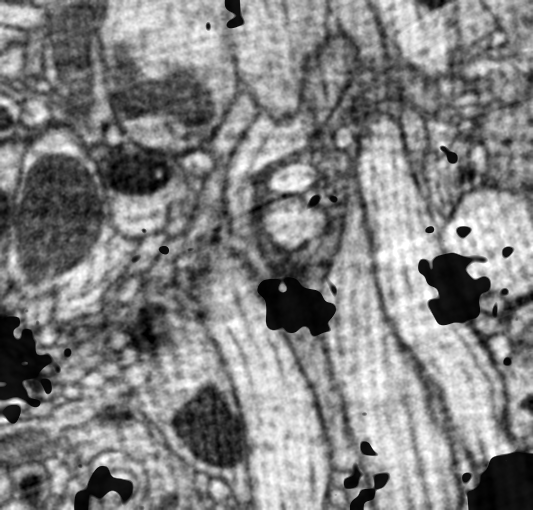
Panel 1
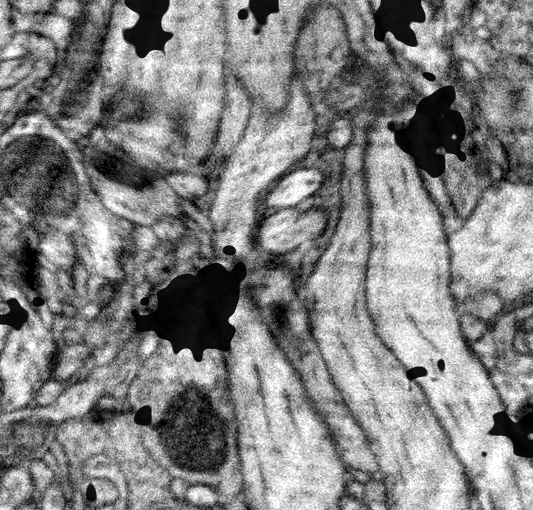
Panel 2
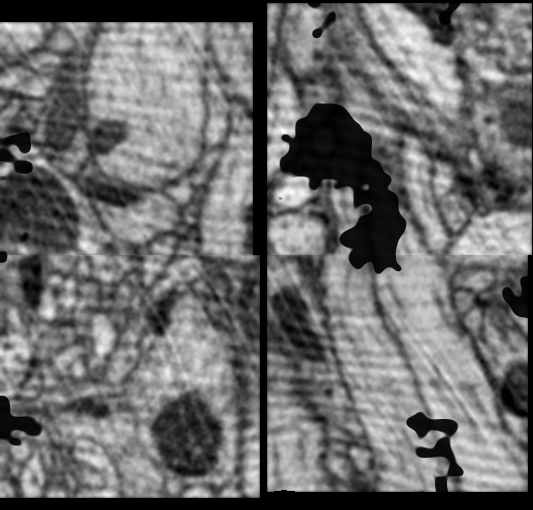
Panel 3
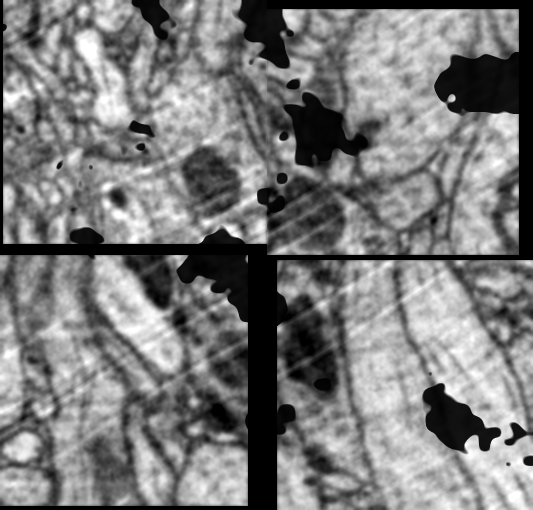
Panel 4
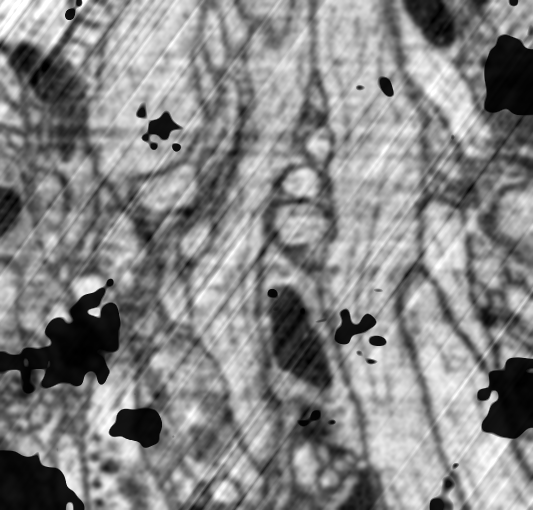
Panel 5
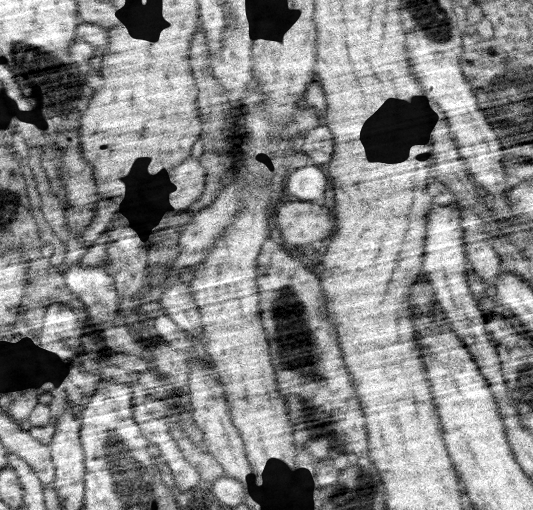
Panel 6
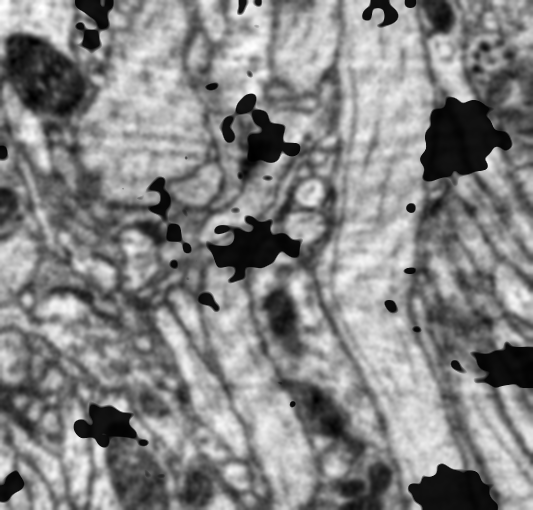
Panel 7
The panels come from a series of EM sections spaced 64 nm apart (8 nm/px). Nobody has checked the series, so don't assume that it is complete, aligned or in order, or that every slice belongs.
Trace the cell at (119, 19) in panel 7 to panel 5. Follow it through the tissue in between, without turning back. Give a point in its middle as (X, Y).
(87, 9)

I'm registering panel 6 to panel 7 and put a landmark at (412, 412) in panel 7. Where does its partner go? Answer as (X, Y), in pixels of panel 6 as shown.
(404, 420)

